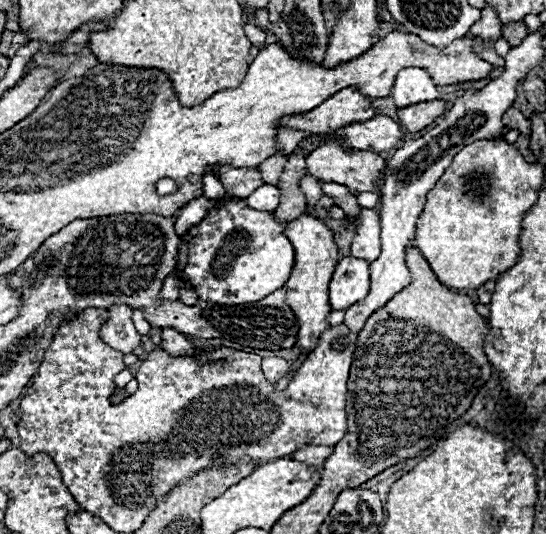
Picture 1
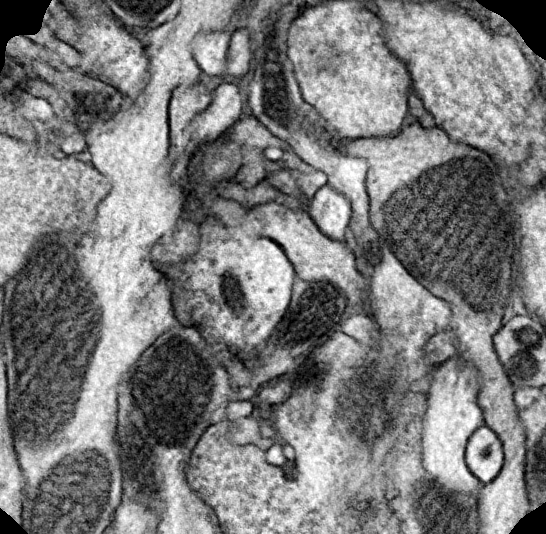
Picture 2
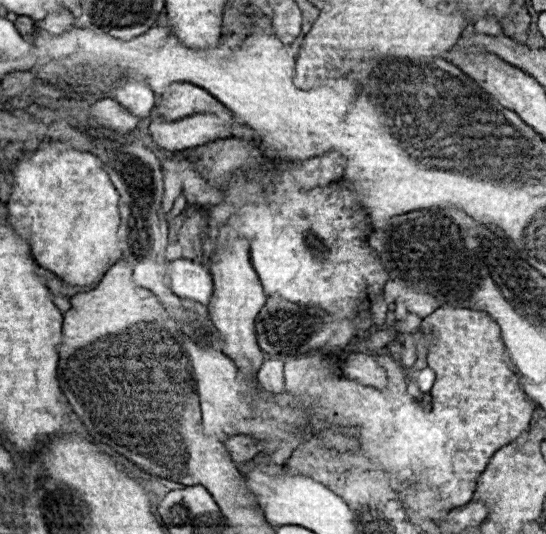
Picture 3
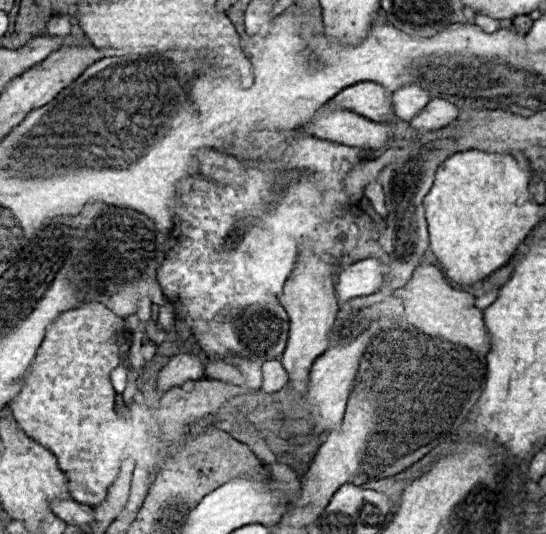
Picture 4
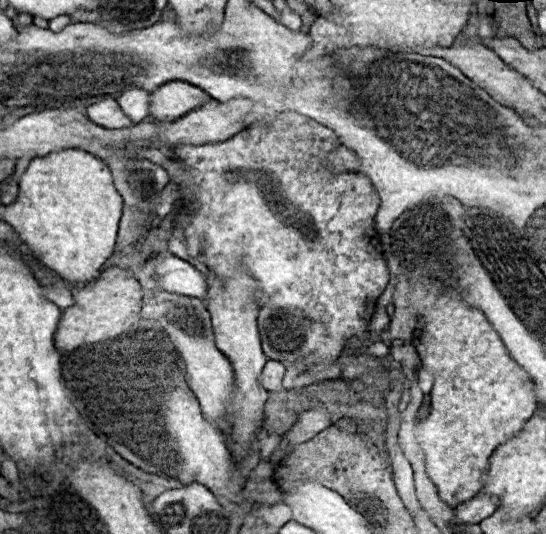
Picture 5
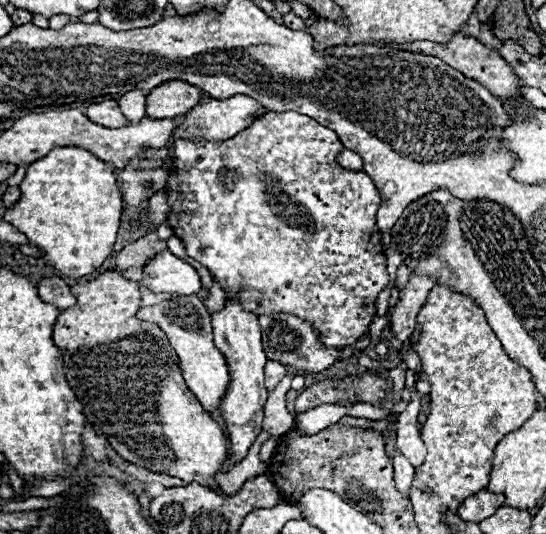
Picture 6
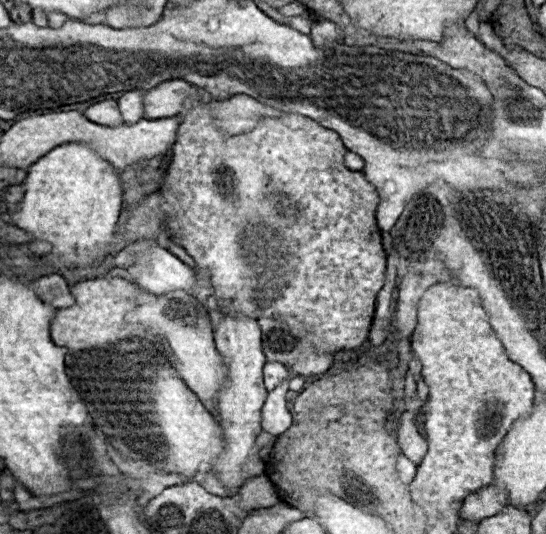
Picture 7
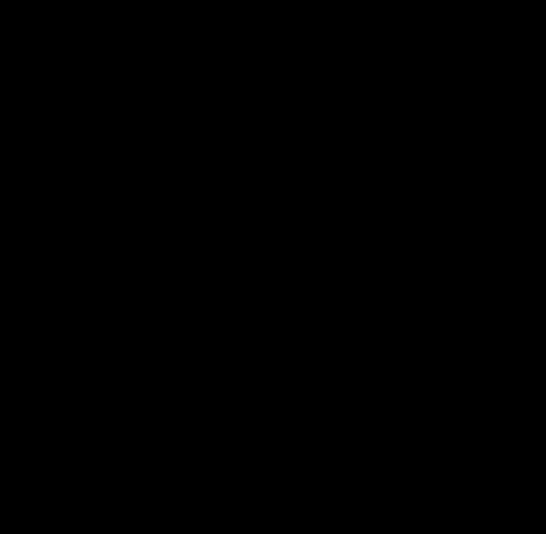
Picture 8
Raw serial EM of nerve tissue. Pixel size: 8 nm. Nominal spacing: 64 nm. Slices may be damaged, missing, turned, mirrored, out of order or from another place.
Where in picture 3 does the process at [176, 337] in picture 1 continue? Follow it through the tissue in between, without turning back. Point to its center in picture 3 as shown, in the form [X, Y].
[384, 337]

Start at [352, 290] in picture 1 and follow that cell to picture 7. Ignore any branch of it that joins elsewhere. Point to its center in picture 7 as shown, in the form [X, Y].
[158, 271]

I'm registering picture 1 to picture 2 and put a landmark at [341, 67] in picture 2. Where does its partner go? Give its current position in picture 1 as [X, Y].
[475, 205]

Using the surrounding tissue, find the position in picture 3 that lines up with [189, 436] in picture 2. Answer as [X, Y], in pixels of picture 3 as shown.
[458, 298]

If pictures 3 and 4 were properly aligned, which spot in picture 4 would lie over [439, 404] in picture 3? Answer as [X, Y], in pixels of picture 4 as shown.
[106, 404]

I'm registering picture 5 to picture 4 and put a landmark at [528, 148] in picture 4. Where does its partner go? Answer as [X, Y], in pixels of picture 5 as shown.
[17, 148]

